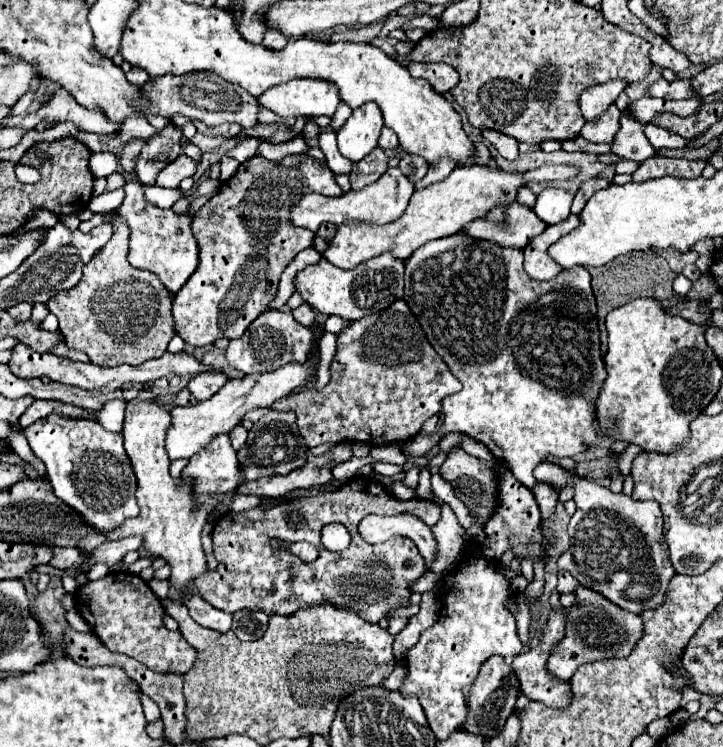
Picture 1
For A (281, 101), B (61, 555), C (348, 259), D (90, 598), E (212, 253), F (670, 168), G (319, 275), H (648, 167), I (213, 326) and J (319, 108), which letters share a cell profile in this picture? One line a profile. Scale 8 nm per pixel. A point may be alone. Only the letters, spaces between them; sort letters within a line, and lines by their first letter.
A J
B
C
D
E I
F H
G

